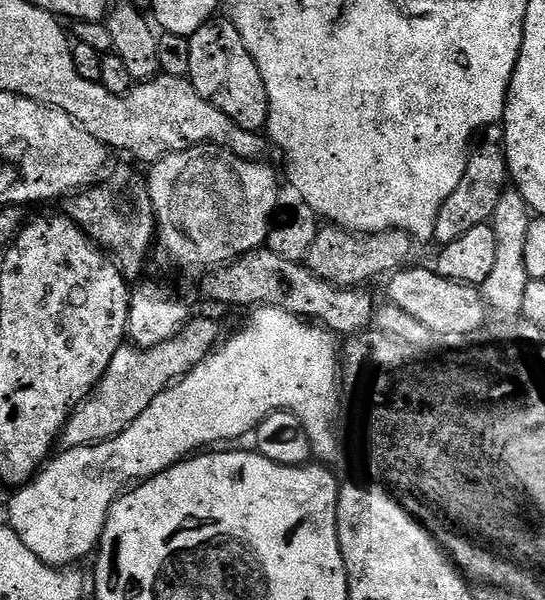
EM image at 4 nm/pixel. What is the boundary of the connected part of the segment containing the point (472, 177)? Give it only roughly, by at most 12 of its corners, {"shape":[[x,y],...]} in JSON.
{"shape":[[504,144],[469,158],[431,231],[455,243],[490,224],[509,184]]}

